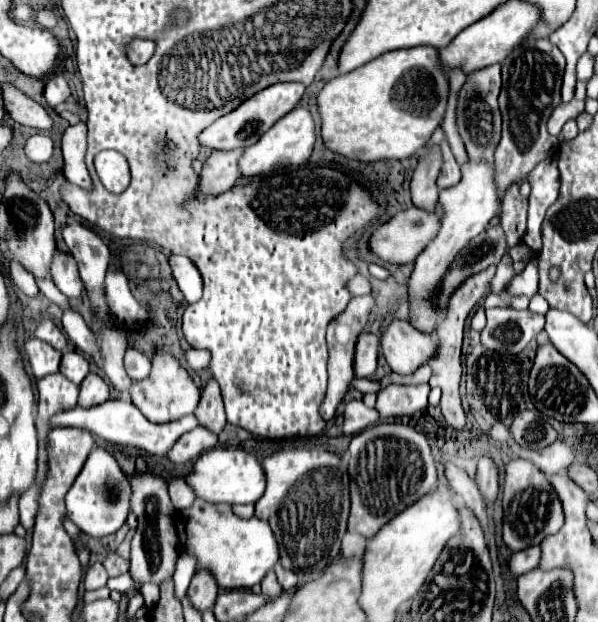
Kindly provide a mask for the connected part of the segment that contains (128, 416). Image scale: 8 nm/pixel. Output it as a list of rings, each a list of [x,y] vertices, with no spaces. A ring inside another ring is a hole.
[[[108,399],[96,407],[88,407],[88,409],[74,407],[68,411],[60,411],[54,417],[50,417],[50,425],[52,427],[80,427],[80,429],[86,429],[86,431],[98,435],[100,439],[104,439],[108,443],[114,443],[114,445],[136,447],[136,449],[142,449],[150,455],[166,455],[168,449],[172,447],[172,443],[176,443],[176,439],[180,435],[194,429],[198,423],[196,423],[194,415],[188,415],[184,419],[178,419],[178,421],[172,421],[166,425],[156,425],[156,423],[150,423],[134,407],[134,403],[130,399]]]

